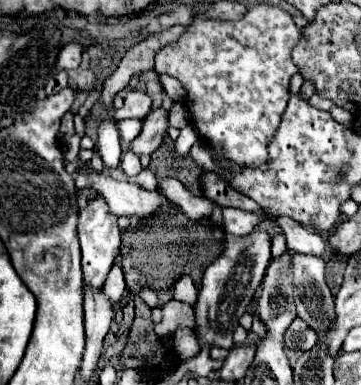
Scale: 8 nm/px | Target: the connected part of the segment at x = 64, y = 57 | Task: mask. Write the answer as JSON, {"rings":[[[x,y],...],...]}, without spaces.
{"rings":[[[68,43],[66,47],[62,47],[62,51],[58,53],[58,63],[56,63],[56,71],[64,69],[76,69],[80,65],[80,55],[82,55],[82,47],[78,43]]]}

